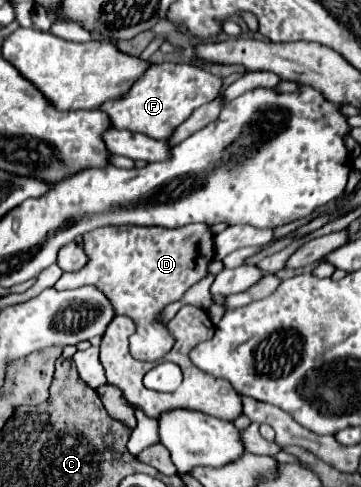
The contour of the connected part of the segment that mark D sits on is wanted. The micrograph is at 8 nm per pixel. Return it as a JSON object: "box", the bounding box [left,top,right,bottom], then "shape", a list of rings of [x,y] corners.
{"box":[54,223,214,361],"shape":[[[198,223],[178,227],[178,229],[134,227],[134,225],[100,227],[90,233],[84,233],[84,253],[88,255],[86,267],[77,272],[64,272],[54,287],[58,291],[76,289],[84,285],[94,285],[96,289],[100,289],[108,297],[108,301],[114,309],[114,315],[126,315],[126,317],[134,319],[134,323],[136,323],[136,335],[130,337],[132,357],[140,359],[140,361],[158,361],[172,349],[174,339],[170,337],[170,333],[166,333],[166,327],[162,327],[156,321],[156,315],[168,303],[182,299],[182,295],[208,273],[208,263],[212,261],[214,251],[212,249],[202,251],[200,241],[214,241],[214,237],[210,235],[206,225],[198,225]]]}

